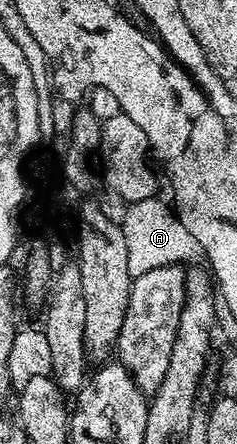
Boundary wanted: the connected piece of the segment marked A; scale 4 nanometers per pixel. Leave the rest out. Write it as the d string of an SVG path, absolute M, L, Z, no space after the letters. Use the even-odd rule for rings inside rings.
M154 196L127 205L123 219L120 218L119 224L126 242L127 269L133 279L145 275L148 271L153 271L154 268L179 262L187 265L193 263L191 265L195 267L206 262L201 243L198 243L197 239L186 230L178 214L160 199Z

